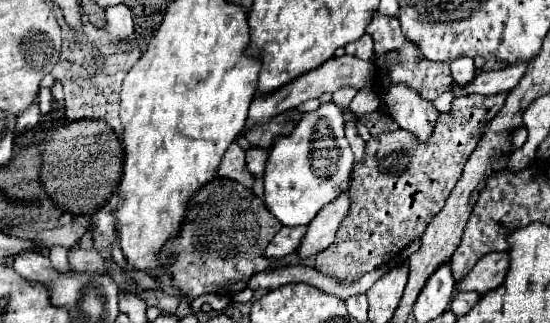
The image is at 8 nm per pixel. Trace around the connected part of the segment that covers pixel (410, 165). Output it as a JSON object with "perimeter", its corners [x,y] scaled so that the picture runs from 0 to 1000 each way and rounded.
{"perimeter":[[[922,288],[831,300],[824,344],[798,356],[791,412],[773,449],[733,399],[678,424],[664,449],[660,498],[642,517],[635,659],[620,684],[605,759],[573,796],[573,833],[609,864],[642,870],[711,808],[751,740],[765,734],[835,560],[882,375],[915,337],[918,307]]]}

